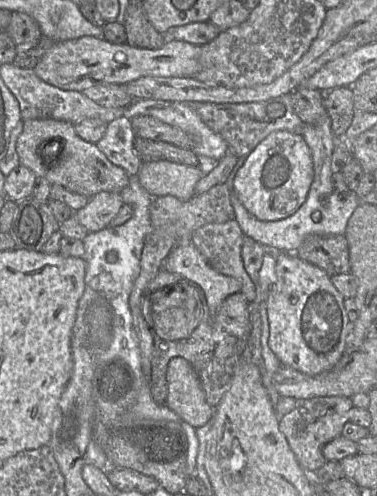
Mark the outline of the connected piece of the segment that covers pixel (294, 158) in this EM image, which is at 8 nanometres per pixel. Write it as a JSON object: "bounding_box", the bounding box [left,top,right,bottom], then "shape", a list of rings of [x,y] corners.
{"bounding_box":[234,131,314,221],"shape":[[[275,131],[247,157],[237,172],[234,187],[246,210],[261,221],[277,221],[293,215],[306,201],[314,177],[311,151],[300,134]]]}

